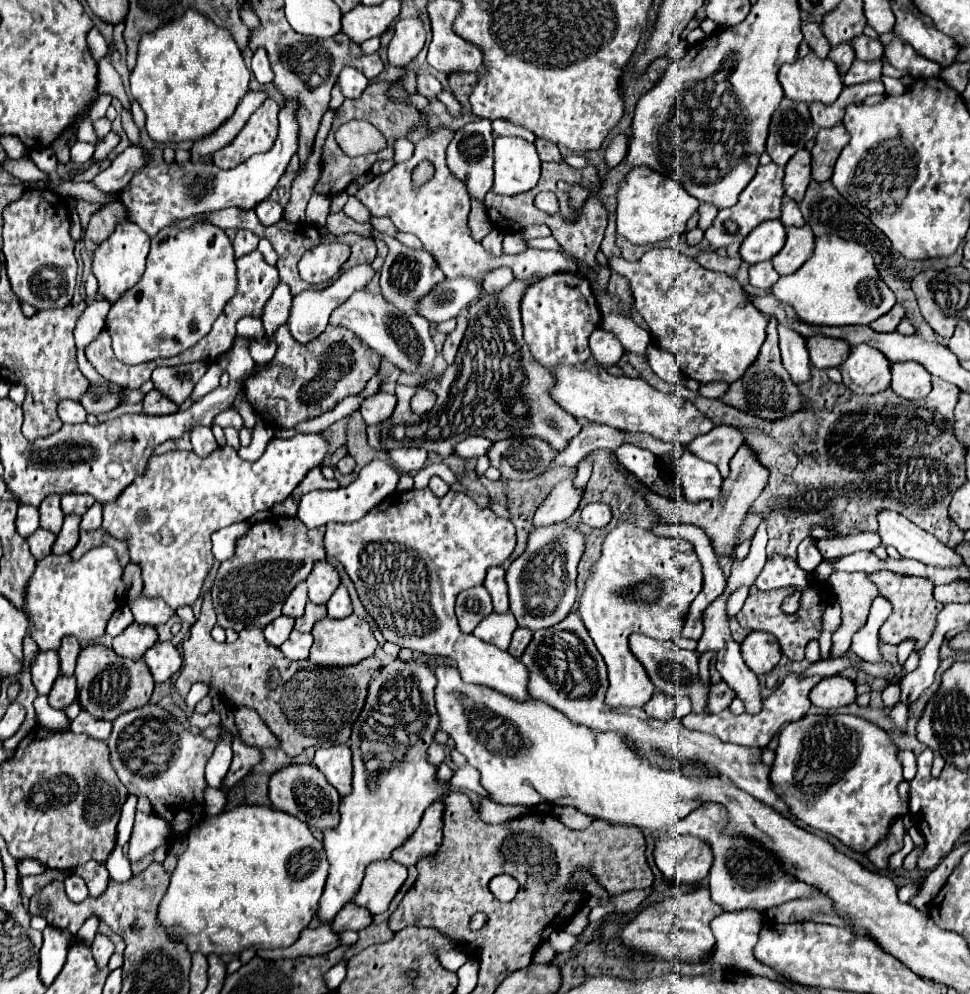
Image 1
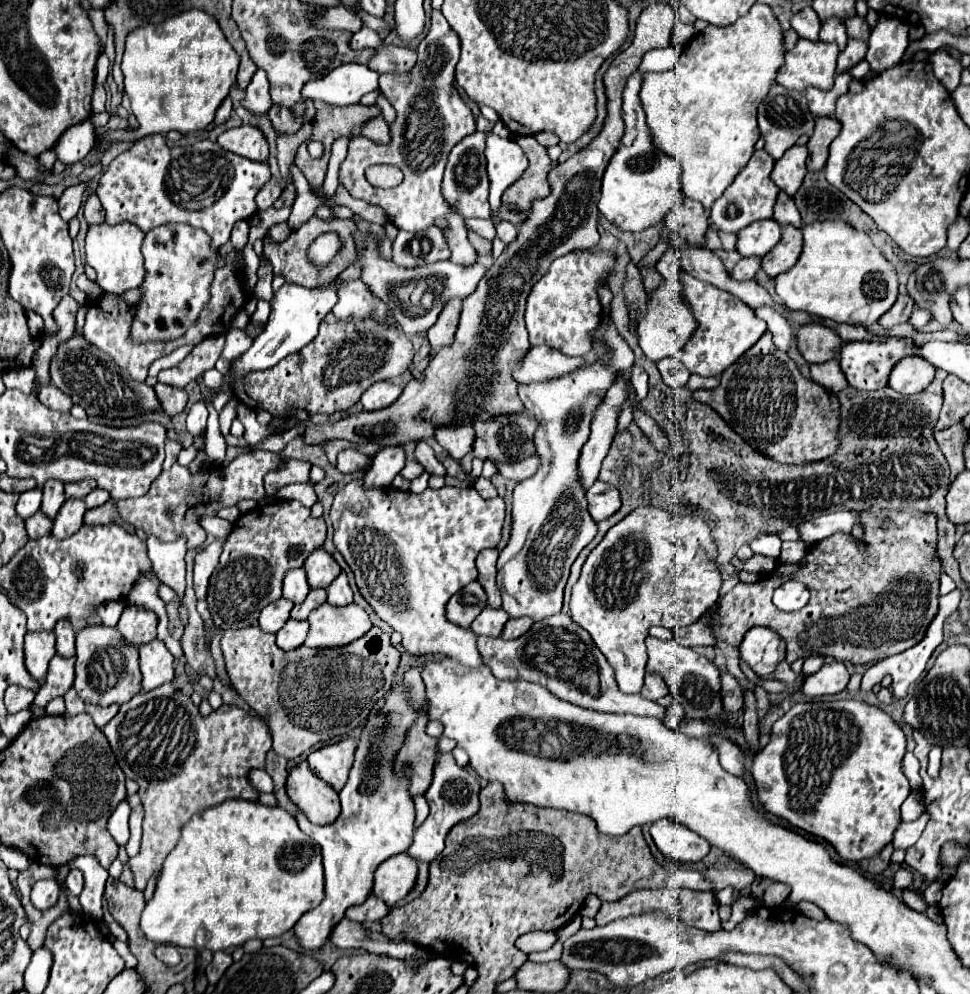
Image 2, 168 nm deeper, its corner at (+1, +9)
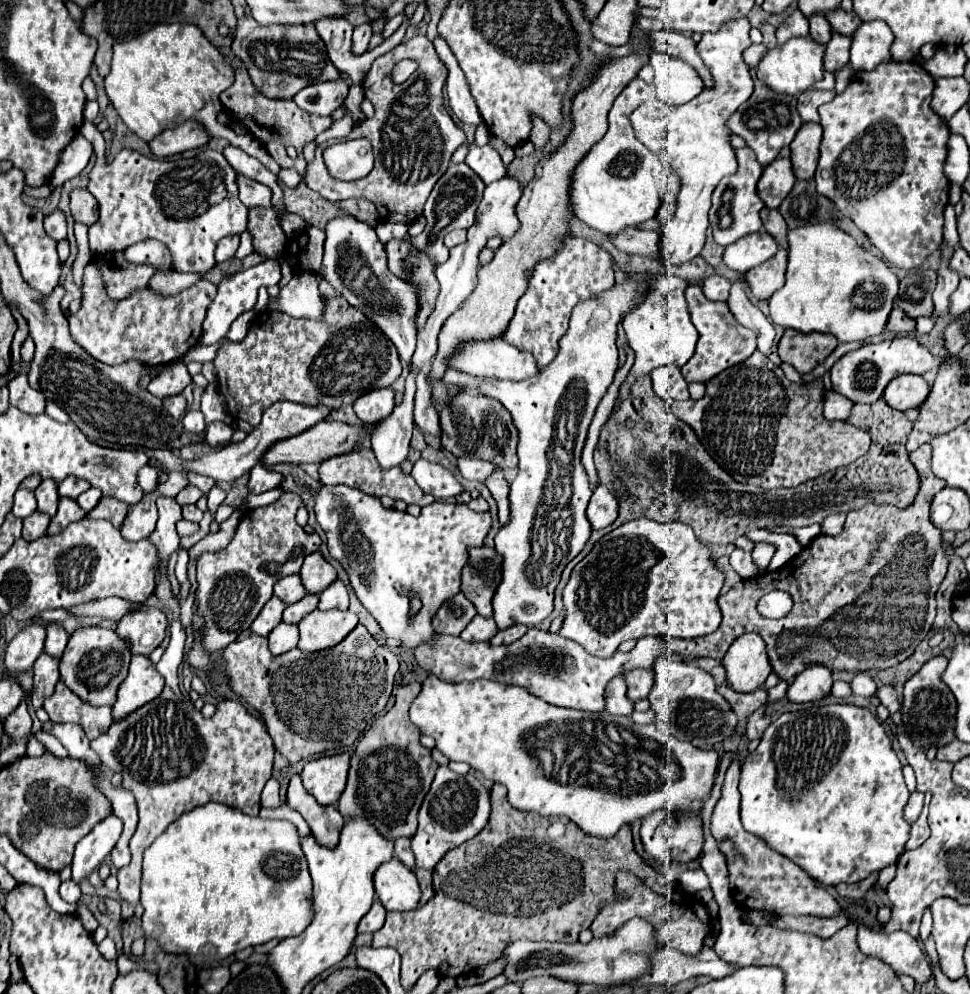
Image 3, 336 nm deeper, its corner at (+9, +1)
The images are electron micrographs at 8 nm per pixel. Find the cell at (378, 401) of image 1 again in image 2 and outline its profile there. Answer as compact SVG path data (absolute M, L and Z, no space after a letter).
M378 381L366 389L366 393L362 395L360 401L366 411L378 411L378 409L392 405L400 397L400 393L402 393L402 387L398 387L390 381Z

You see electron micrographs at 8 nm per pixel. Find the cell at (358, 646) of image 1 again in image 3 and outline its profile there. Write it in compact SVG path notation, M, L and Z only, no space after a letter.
M316 609L310 615L304 615L298 623L300 641L298 649L312 653L338 645L354 627L358 617L352 611L320 611Z

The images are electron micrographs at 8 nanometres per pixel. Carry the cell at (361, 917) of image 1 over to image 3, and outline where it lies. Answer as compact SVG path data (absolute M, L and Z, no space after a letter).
M376 899L372 909L364 915L364 919L358 925L358 933L374 933L384 925L384 917L386 917L386 909L382 907L382 903Z

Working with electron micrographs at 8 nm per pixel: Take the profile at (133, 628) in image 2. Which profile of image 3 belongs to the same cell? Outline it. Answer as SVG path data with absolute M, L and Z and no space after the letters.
M142 605L118 621L116 633L128 643L132 653L150 655L166 637L166 627L168 619L164 611Z

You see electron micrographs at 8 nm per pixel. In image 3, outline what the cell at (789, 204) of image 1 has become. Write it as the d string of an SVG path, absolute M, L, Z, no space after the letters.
M764 207L764 209L760 211L760 215L762 215L762 221L764 221L764 229L776 239L776 243L778 243L782 249L786 249L786 247L788 247L788 243L786 243L788 227L786 227L786 221L782 219L780 211L778 211L778 209L768 209L768 207Z

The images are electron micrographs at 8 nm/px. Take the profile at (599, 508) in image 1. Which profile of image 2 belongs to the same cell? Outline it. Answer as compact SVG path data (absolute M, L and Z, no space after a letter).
M596 481L586 491L586 501L588 501L588 511L596 523L614 515L620 509L618 489L614 489L610 483L602 483L602 481Z

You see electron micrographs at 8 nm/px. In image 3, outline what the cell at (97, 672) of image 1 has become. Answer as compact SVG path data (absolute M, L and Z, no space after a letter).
M82 627L70 635L68 647L60 659L60 677L70 691L90 705L112 705L118 685L128 675L132 653L112 629Z

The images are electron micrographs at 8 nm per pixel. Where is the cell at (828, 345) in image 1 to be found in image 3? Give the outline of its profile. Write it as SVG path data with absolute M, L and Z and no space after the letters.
M786 329L778 343L778 357L784 363L790 363L798 373L810 373L814 367L824 363L836 345L838 341L832 335Z

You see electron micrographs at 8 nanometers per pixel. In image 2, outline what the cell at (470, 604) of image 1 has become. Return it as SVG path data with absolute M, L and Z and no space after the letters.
M472 581L462 591L452 595L446 605L446 617L460 627L470 627L476 615L486 607L486 593L478 581Z

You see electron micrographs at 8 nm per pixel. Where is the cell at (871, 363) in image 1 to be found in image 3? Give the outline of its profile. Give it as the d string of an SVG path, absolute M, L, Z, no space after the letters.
M900 337L900 339L890 339L882 341L876 345L864 345L856 351L850 351L842 355L834 367L830 369L830 379L832 379L832 389L844 397L848 397L854 403L874 403L880 399L884 393L886 385L904 373L912 375L922 375L930 367L938 367L944 363L944 357L934 357L926 347L922 347L916 339L910 337Z

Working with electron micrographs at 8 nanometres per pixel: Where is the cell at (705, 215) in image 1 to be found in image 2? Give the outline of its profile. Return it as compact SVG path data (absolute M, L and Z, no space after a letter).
M688 197L684 199L686 201L680 205L680 209L676 207L670 213L670 217L666 217L664 225L680 233L682 239L688 239L688 243L702 243L702 247L706 247L706 231L709 227L708 213L706 209L702 209L698 201L692 201Z

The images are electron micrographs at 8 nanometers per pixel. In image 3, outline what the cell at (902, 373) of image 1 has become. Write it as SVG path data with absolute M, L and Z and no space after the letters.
M900 375L888 383L884 391L884 401L898 411L908 411L920 407L928 393L930 387L920 375Z

